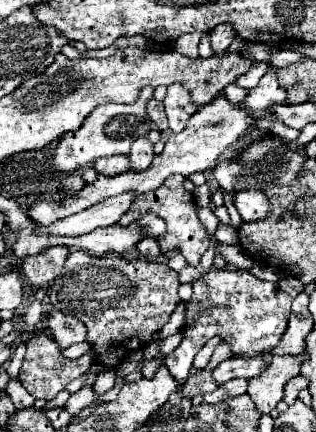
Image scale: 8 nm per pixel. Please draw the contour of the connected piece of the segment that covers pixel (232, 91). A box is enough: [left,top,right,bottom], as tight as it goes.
[223,83,248,108]

